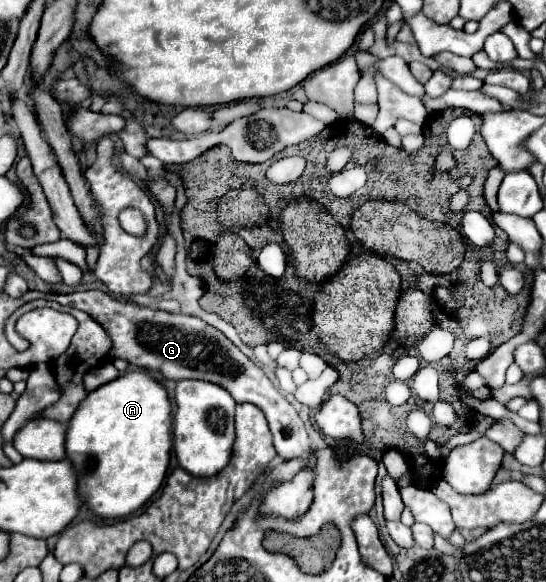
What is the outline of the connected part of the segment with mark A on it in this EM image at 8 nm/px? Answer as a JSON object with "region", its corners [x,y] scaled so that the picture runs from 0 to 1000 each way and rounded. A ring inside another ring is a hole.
{"region":[[[262,636],[229,639],[214,653],[203,653],[159,677],[159,684],[145,694],[141,708],[126,722],[119,770],[123,787],[134,794],[145,818],[145,849],[178,887],[192,893],[229,890],[255,876],[291,842],[306,814],[317,770],[313,729],[313,691],[302,663]]]}

